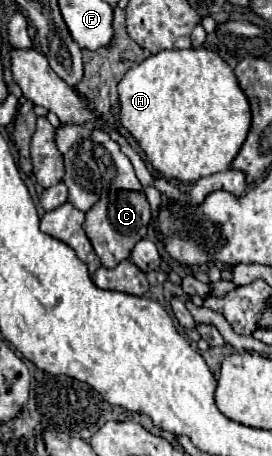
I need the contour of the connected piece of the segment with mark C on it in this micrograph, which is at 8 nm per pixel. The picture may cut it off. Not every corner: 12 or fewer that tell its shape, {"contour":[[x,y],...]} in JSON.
{"contour":[[116,192],[88,212],[84,232],[104,268],[146,238],[150,204]]}

